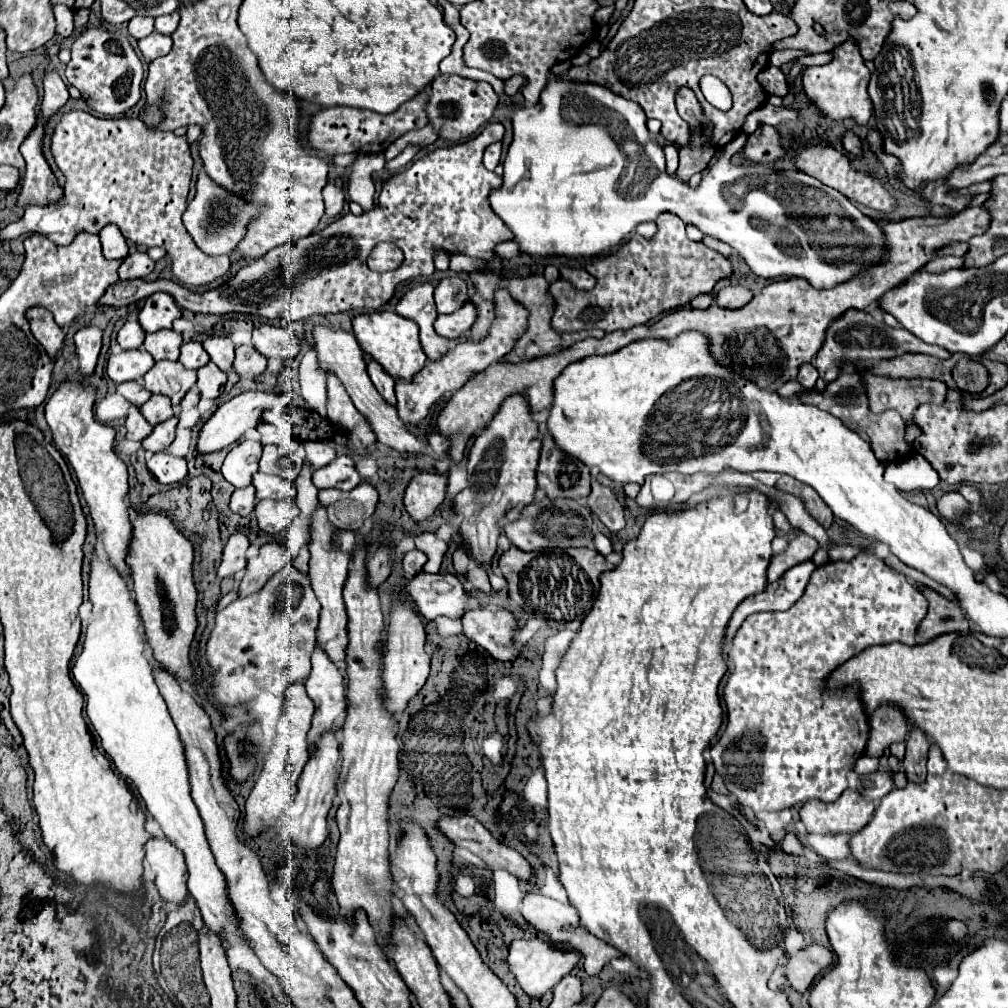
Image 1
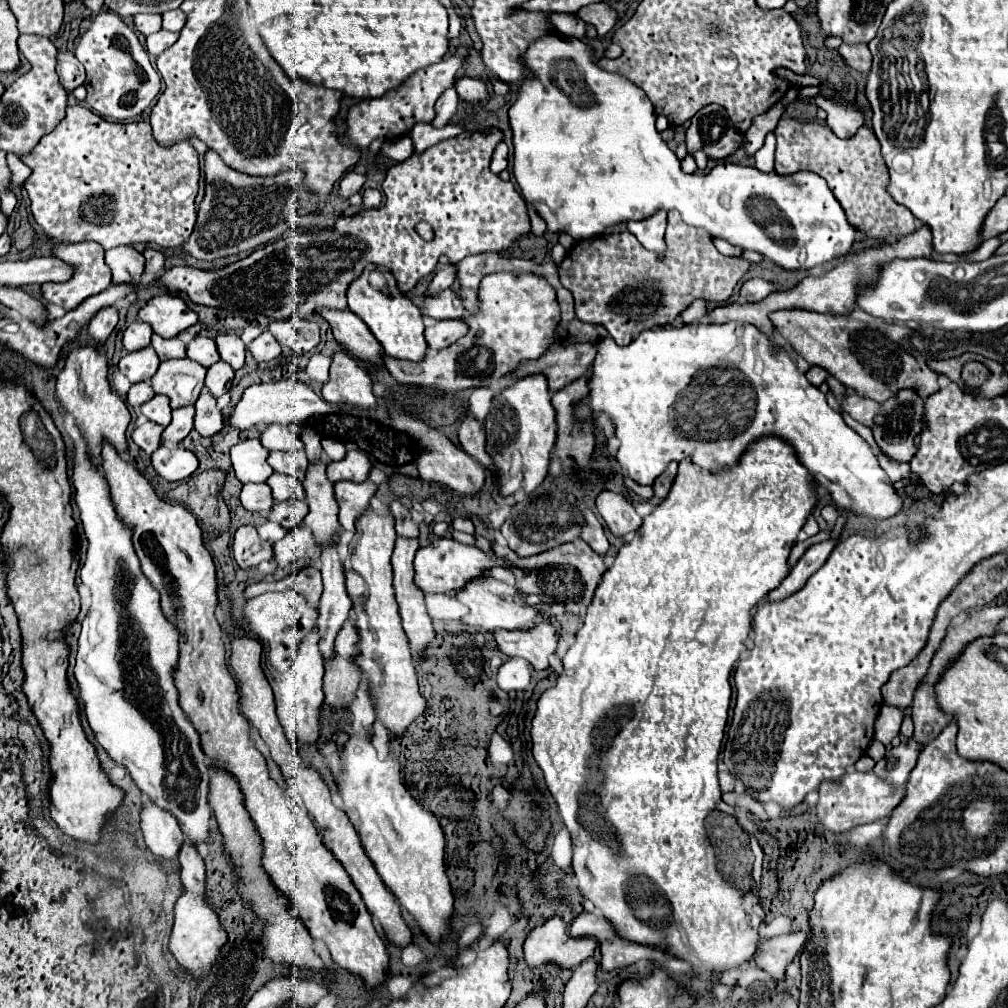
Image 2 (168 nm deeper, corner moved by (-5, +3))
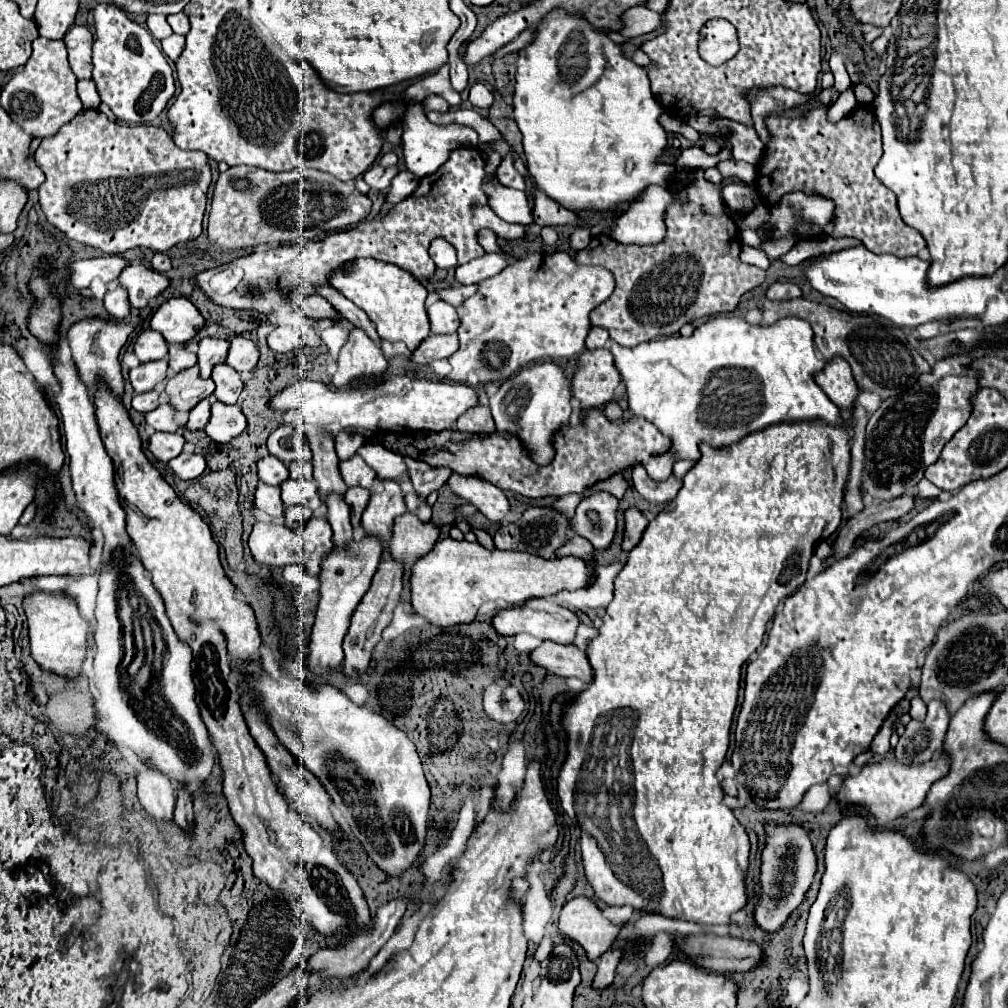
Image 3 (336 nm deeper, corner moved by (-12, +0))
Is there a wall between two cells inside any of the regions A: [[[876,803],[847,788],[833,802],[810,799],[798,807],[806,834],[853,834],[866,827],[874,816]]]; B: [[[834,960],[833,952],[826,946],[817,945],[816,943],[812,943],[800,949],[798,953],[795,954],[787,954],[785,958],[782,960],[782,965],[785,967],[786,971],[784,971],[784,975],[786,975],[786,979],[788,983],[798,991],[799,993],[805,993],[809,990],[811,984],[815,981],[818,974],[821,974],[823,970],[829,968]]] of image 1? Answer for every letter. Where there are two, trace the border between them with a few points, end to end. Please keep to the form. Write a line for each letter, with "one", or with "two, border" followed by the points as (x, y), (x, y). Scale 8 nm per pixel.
A: one
B: one

